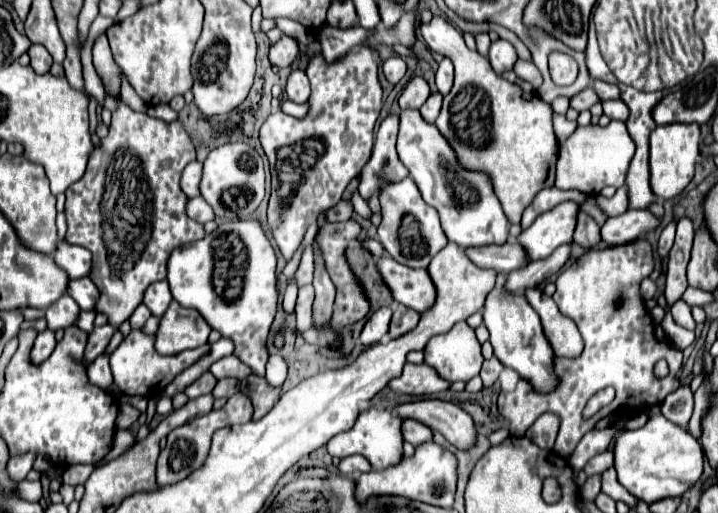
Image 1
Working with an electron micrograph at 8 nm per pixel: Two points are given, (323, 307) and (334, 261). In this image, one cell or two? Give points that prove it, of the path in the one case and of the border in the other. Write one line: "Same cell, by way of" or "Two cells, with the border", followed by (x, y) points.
Two cells, with the border (319, 258), (336, 289), (336, 301), (334, 302), (334, 315), (332, 316), (331, 324)

